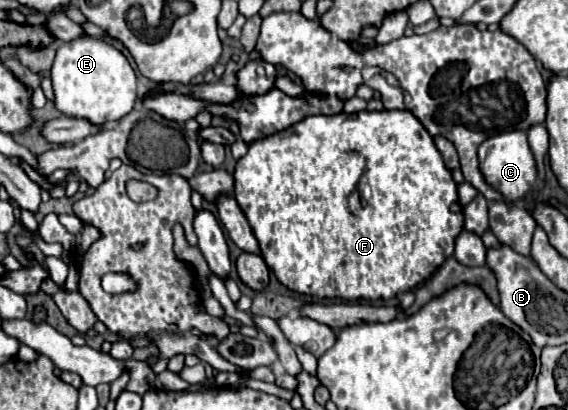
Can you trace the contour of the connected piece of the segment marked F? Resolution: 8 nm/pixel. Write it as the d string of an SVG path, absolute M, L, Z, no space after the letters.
M409 111L309 117L281 133L251 143L247 155L237 161L233 178L233 195L263 255L241 253L237 259L239 279L255 291L267 287L269 267L279 283L309 297L391 299L413 289L441 267L453 255L455 239L463 231L463 213L449 211L451 203L457 201L457 183L445 167L433 137Z

